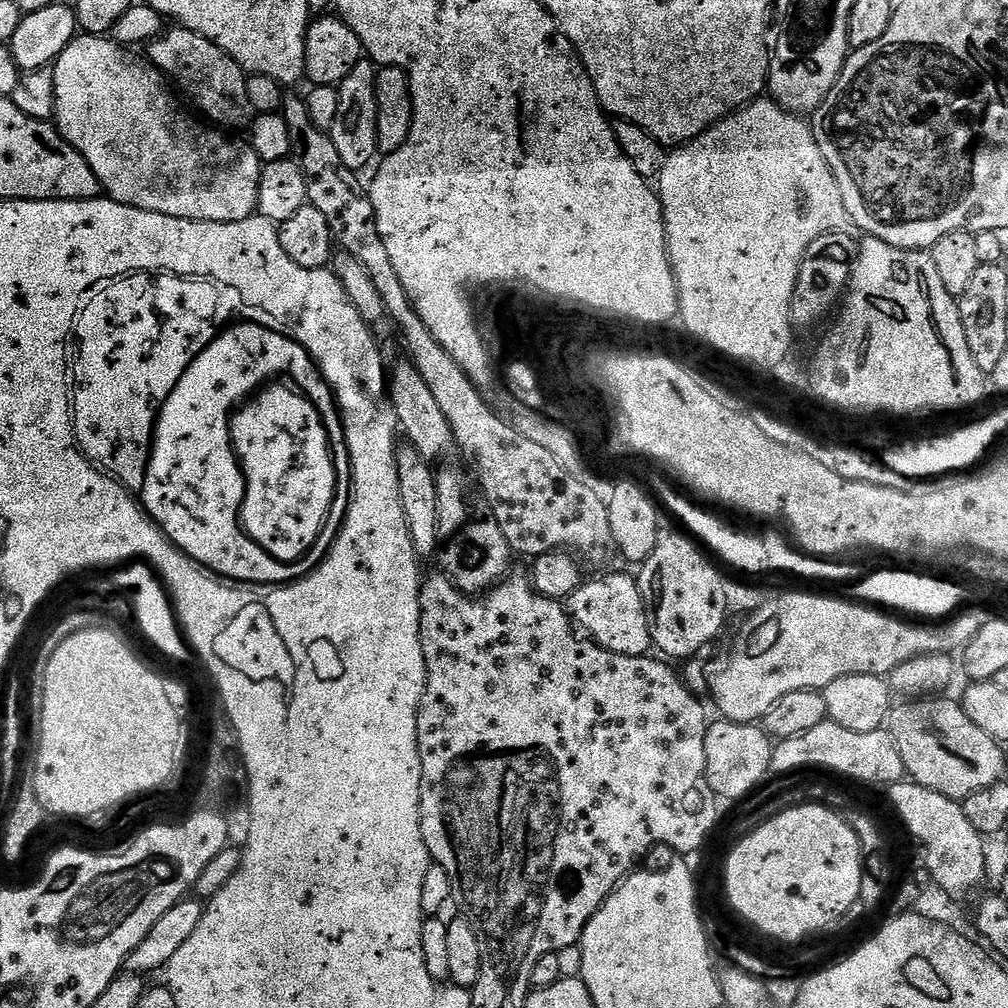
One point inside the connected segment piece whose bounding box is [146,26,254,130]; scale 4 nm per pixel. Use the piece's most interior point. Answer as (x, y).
(214, 80)

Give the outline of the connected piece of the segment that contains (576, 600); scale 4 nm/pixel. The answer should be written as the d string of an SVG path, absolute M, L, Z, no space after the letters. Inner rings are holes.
M611 572L597 575L600 576L597 580L585 579L578 586L578 590L574 590L574 594L567 597L566 607L573 621L581 629L584 627L588 631L585 633L606 650L610 650L614 654L626 654L627 656L649 655L654 648L652 642L652 622L649 606L644 601L644 595L640 589L640 581L635 575L627 576L624 572Z

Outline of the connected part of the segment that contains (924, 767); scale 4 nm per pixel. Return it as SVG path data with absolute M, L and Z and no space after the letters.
M929 698L917 699L915 702L904 702L899 706L893 707L890 712L890 731L894 742L898 742L898 751L902 754L902 762L904 763L904 771L915 783L921 784L924 788L934 790L938 794L942 794L951 800L959 800L963 802L970 794L974 794L978 790L986 790L990 786L1001 783L1005 779L1004 776L1004 752L1005 749L994 738L990 738L990 734L985 734L981 728L974 726L974 722L970 722L970 718L965 714L963 707L959 703L956 704L952 700L944 700L946 698Z

